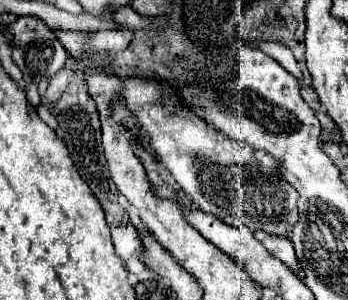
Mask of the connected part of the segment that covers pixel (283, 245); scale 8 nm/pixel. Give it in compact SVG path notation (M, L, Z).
M255 231L255 237L265 245L265 249L281 259L287 267L291 267L291 271L297 271L297 275L301 275L299 271L299 261L295 259L295 253L293 253L293 243L287 239L287 237L277 237L277 235L267 235L265 231Z

